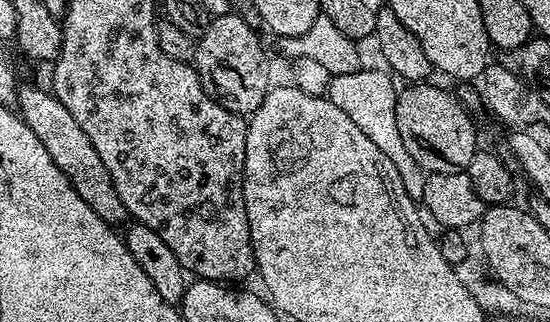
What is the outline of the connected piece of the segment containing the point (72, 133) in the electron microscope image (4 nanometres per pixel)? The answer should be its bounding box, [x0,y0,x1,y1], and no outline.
[16,86,128,225]

